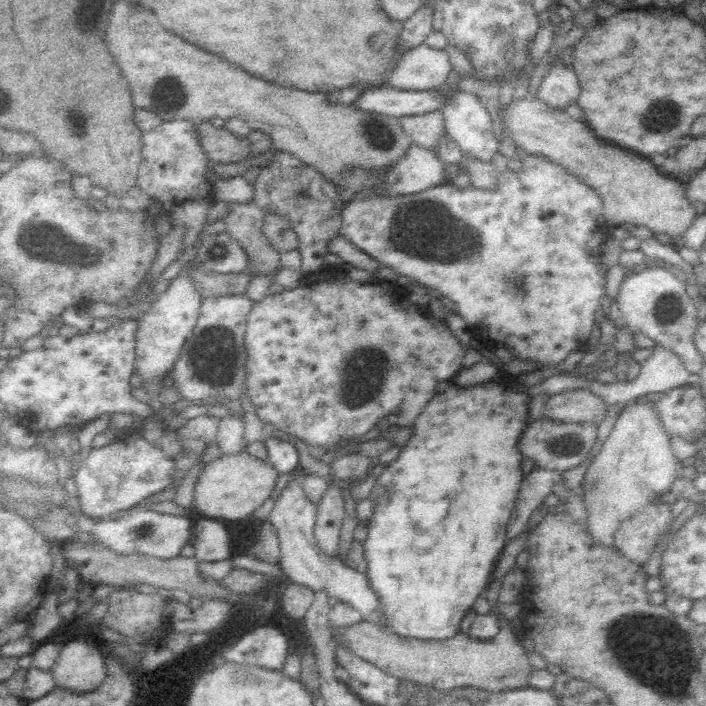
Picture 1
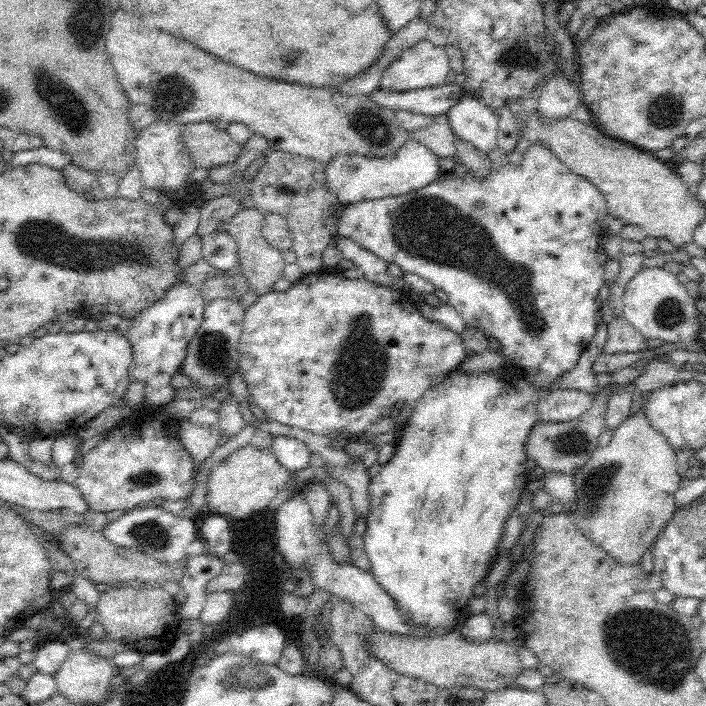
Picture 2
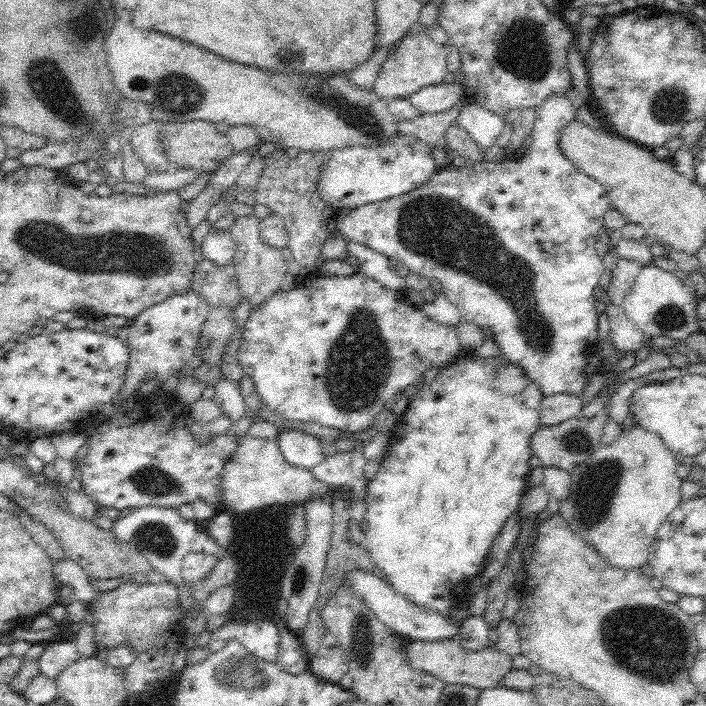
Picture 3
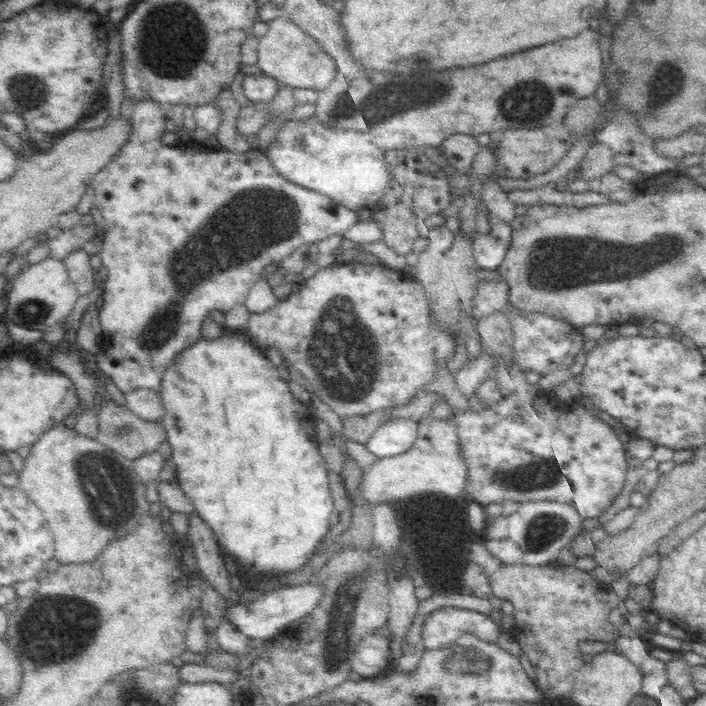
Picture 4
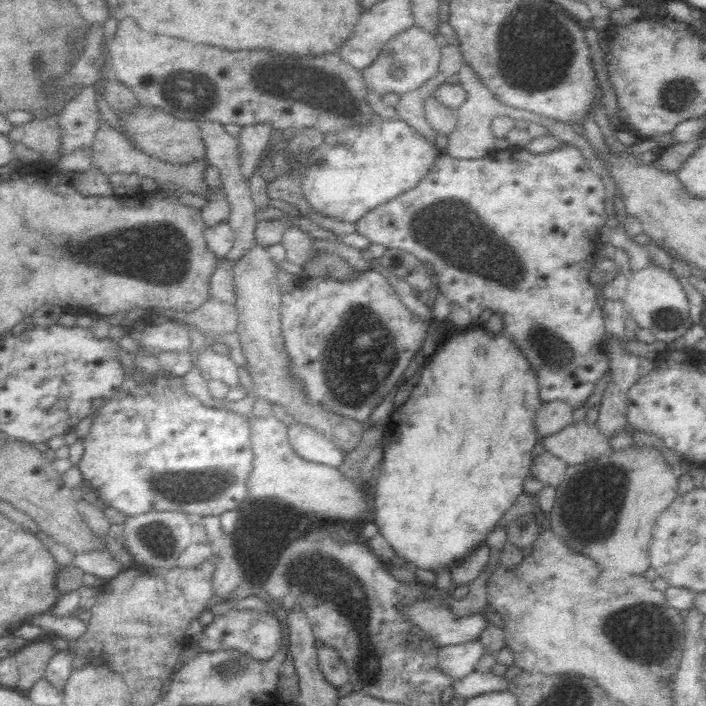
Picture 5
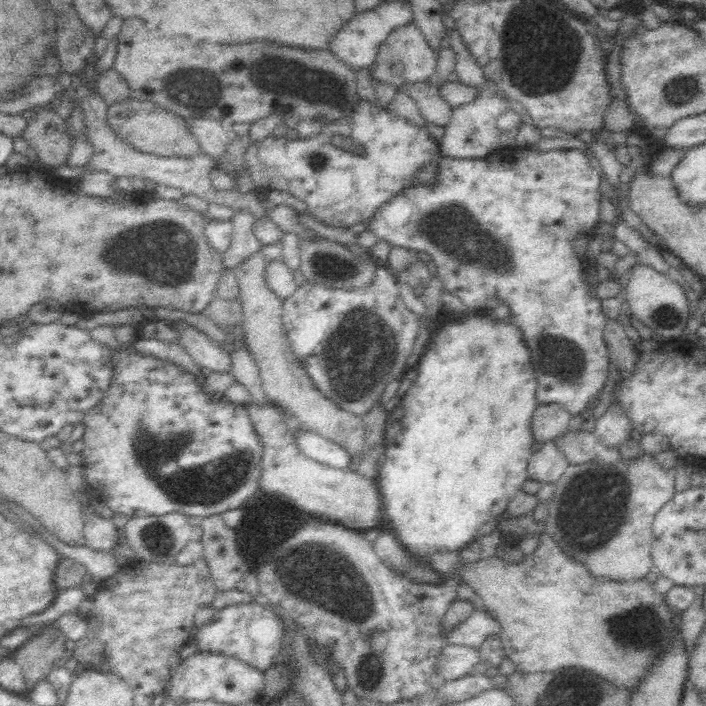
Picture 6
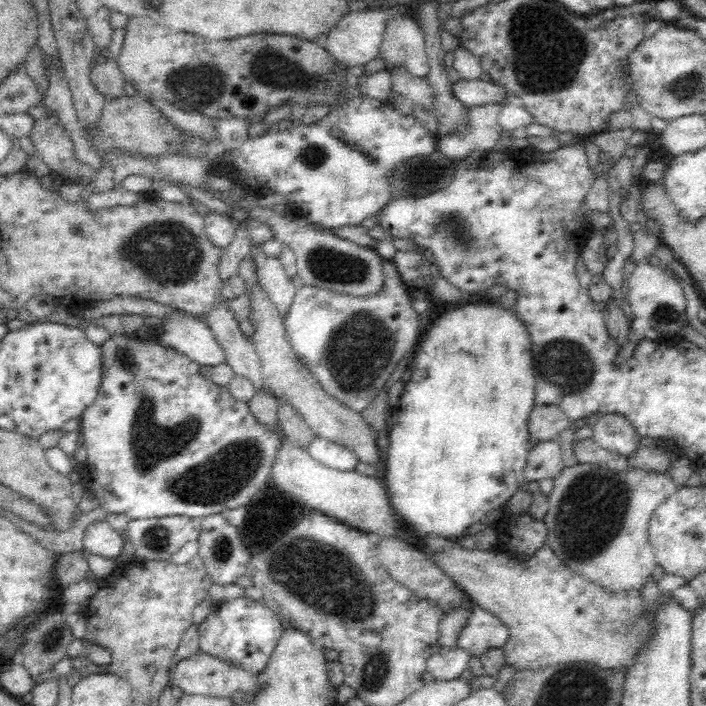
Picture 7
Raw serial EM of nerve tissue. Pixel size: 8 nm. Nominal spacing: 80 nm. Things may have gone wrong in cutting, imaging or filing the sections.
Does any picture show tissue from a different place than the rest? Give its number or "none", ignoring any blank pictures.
none

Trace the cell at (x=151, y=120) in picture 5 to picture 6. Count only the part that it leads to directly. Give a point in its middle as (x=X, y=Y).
(x=146, y=126)

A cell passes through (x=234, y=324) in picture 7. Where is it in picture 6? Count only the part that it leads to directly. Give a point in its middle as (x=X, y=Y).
(x=246, y=371)

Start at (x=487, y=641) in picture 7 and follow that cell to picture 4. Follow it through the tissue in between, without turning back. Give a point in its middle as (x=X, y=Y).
(x=262, y=619)

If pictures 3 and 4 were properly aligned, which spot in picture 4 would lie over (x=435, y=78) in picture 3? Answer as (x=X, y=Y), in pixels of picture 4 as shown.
(x=266, y=69)

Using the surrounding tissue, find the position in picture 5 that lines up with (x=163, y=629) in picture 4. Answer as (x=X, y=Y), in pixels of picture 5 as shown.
(x=538, y=638)

